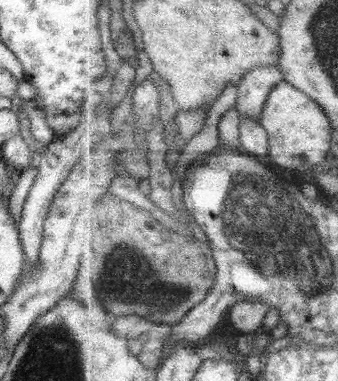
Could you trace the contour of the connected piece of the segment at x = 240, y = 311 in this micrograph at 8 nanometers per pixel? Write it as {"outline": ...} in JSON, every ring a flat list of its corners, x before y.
{"outline":[[245,299,230,310,230,319,235,327,245,334,258,333,257,331,266,325,266,317,270,309,265,301]]}

